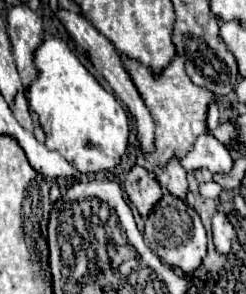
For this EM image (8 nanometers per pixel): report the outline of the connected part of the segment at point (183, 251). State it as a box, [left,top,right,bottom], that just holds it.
[144,193,206,273]

